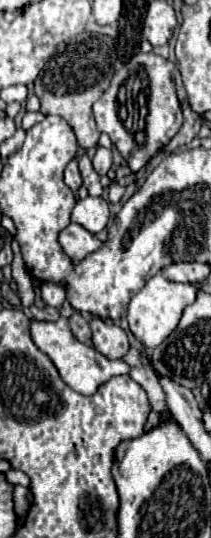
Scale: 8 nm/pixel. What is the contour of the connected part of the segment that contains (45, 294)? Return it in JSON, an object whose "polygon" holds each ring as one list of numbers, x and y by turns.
{"polygon":[[52,282,41,285,41,296,46,305,54,308,60,308,66,300,65,290]]}

